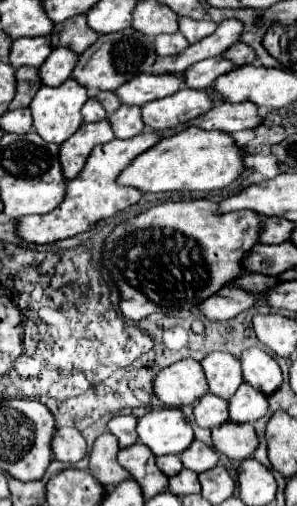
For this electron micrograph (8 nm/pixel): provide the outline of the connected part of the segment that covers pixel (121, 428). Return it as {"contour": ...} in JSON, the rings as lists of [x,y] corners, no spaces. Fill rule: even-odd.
{"contour":[[[112,417],[108,423],[108,431],[114,433],[120,441],[120,447],[130,447],[138,441],[138,433],[136,433],[136,417]]]}

